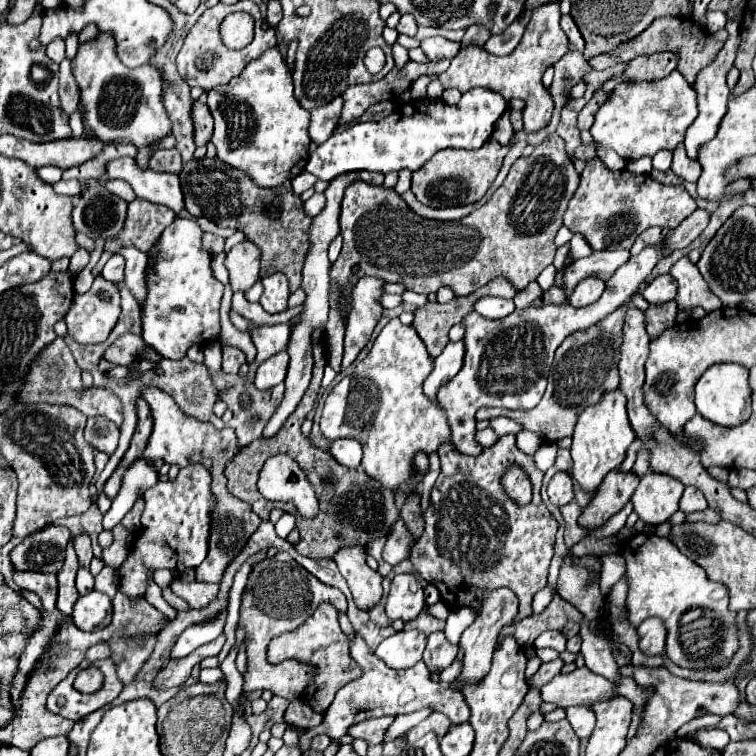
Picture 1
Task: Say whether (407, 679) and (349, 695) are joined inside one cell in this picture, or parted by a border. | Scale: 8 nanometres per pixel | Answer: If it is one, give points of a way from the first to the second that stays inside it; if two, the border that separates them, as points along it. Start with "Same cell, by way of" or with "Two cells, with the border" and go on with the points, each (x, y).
Same cell, by way of (378, 698), (348, 691)

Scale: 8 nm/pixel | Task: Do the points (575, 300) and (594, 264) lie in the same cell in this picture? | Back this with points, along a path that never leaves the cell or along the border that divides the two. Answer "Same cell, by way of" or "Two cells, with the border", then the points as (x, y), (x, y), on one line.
Two cells, with the border (568, 296), (571, 296), (577, 283), (583, 279), (597, 277), (597, 279), (607, 283)

